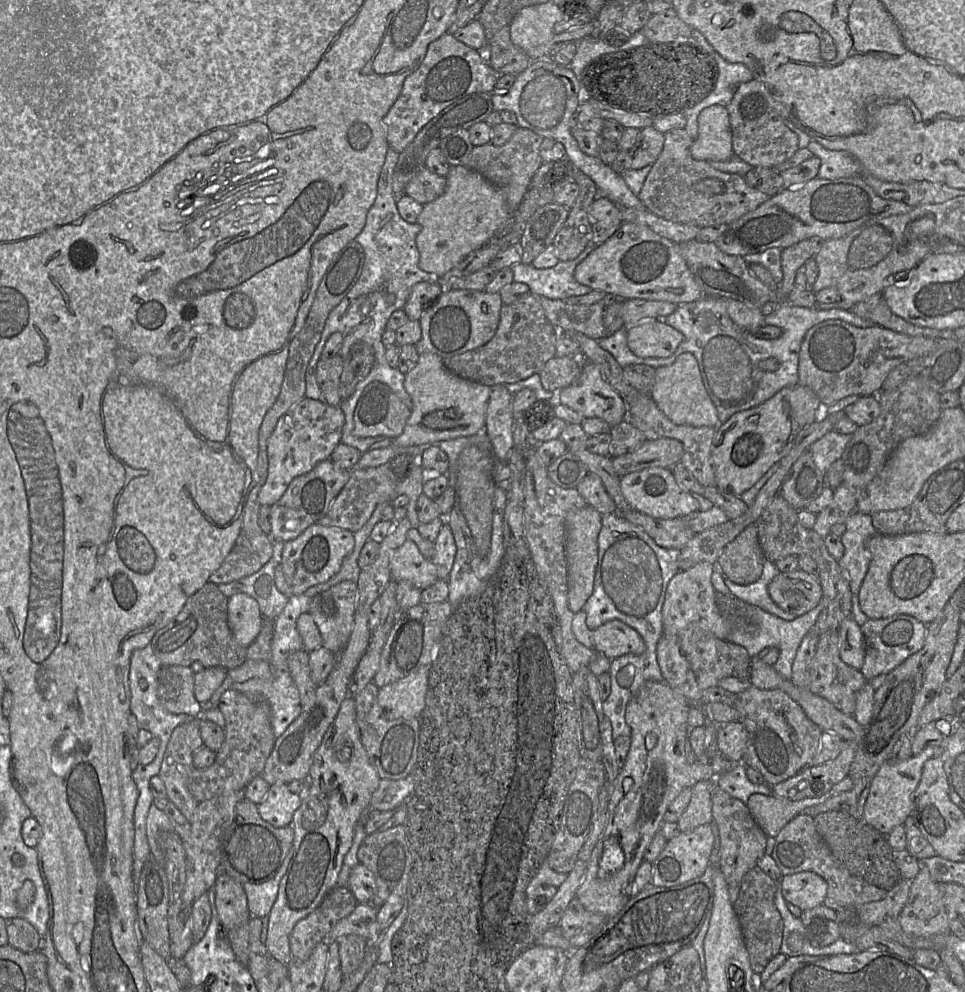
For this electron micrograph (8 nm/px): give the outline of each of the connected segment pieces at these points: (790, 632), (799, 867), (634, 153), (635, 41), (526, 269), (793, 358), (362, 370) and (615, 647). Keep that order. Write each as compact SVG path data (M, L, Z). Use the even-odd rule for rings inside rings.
M717 593L716 603L720 612L734 624L737 624L736 627L731 629L726 641L744 647L751 658L757 656L763 649L769 646L777 647L780 654L773 667L786 679L791 679L792 677L792 665L803 638L813 628L818 616L825 607L825 601L822 597L819 604L808 613L786 621L762 610L758 606L747 606L732 594L724 595Z
M807 813L796 815L774 837L771 857L775 860L783 876L802 871L811 871L824 878L828 885L824 905L835 911L851 904L863 904L882 900L888 892L885 889L871 885L861 878L851 875L835 858L818 834L814 823L814 816Z
M652 126L640 130L635 146L628 151L630 169L652 165L663 150L665 135Z
M640 30L620 49L599 57L584 70L580 78L584 97L655 117L684 113L704 100L716 85L718 66L714 58L688 44L652 44Z
M589 243L576 258L559 261L550 268L536 268L521 262L514 264L511 266L513 281L528 285L533 295L553 300L564 301L569 297L588 294L593 289L578 283L574 279L574 270L596 246Z
M706 295L693 302L678 305L675 311L663 318L663 320L669 326L681 332L684 336L684 340L671 356L666 358L642 358L642 363L640 363L640 365L650 366L654 369L659 365L664 365L669 362L673 364L683 353L691 353L699 364L704 386L716 407L720 424L737 412L748 410L762 404L782 388L799 383L798 363L801 343L806 332L814 325L827 320L841 320L860 328L874 326L871 321L849 310L806 308L791 305L788 301L781 301L773 313L764 317L764 322L765 325L780 327L782 329L782 334L778 338L766 340L756 337L754 334L739 328L733 323L727 313L727 303L727 298ZM768 358L774 358L778 361L777 370L765 372L759 369L759 363Z
M357 342L349 350L343 361L343 369L339 380L339 395L343 400L364 380L375 364L373 348L366 342Z
M583 611L574 615L572 632L578 642L609 659L626 654L641 655L646 651L642 636L628 625L620 621L609 621L590 630Z

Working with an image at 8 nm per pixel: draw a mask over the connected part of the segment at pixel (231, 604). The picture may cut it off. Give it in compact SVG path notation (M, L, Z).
M244 593L228 598L227 617L235 640L245 648L255 640L264 622L257 601Z

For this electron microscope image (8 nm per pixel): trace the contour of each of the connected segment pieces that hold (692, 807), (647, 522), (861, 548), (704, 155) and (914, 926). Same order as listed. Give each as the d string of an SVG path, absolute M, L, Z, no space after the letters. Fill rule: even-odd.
M713 780L695 783L691 789L691 799L685 811L677 821L680 832L688 832L694 828L713 822L711 789Z
M635 510L619 515L641 528L663 548L681 550L696 535L680 518L655 519Z
M858 510L853 512L844 524L846 530L840 540L845 550L838 563L845 571L852 595L859 597L871 561L867 542L877 531L873 526L871 515Z
M722 105L703 109L698 116L698 134L690 147L696 160L726 161L734 156L728 110Z
M924 866L910 883L909 897L899 918L903 931L923 938L949 933L944 884L934 880Z

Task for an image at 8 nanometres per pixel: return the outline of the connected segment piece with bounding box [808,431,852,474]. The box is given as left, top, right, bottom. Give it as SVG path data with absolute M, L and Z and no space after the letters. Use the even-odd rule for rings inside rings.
M829 431L810 445L808 450L815 465L823 474L828 471L833 462L841 458L851 437L852 434L838 434L834 431Z

